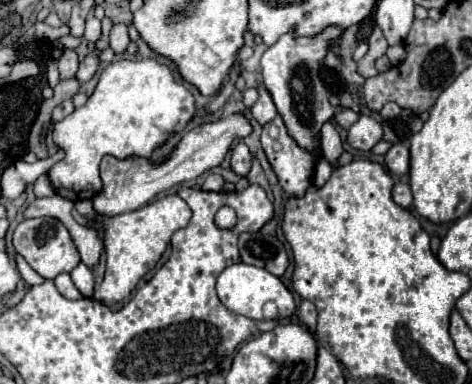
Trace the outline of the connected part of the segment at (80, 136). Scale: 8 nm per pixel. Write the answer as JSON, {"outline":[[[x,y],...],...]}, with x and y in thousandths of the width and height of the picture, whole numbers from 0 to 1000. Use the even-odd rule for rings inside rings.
{"outline":[[[250,154],[237,169],[229,169],[212,201],[216,206],[208,211],[186,268],[157,284],[153,299],[114,320],[110,331],[110,362],[123,378],[123,388],[136,393],[136,409],[102,445],[102,461],[119,503],[148,523],[195,518],[203,503],[216,497],[216,466],[208,435],[220,404],[237,404],[246,414],[275,414],[275,409],[318,414],[326,388],[343,383],[356,352],[381,346],[415,294],[407,242],[390,221],[369,211],[364,185],[352,169],[335,169],[322,154],[301,154],[301,159]]]}

